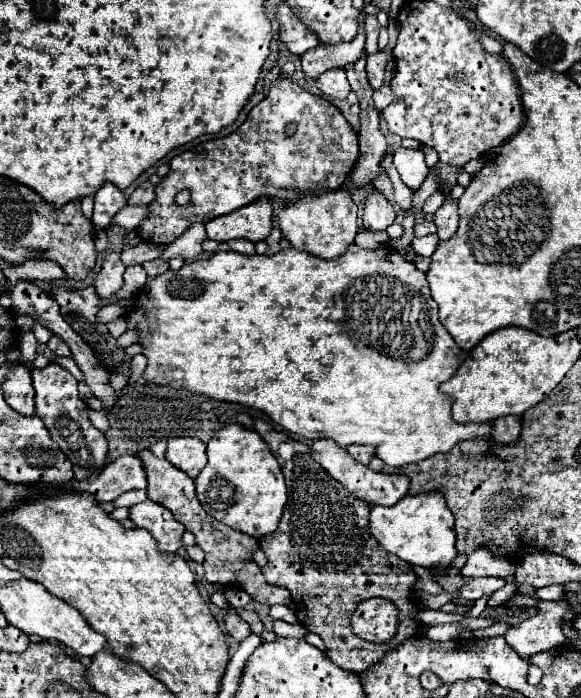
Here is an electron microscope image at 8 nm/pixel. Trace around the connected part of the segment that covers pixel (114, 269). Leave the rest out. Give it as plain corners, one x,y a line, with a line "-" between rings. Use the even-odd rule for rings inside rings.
117,252
107,254
101,270
95,276
95,284
93,284
95,292
101,298
113,300
115,292
123,286
123,272
125,272
125,264
121,262
121,256

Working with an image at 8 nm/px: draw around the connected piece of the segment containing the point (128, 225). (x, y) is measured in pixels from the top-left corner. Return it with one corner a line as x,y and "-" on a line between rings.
125,206
121,212
117,212
113,222
123,226
125,230
135,230
147,216
149,216
147,206

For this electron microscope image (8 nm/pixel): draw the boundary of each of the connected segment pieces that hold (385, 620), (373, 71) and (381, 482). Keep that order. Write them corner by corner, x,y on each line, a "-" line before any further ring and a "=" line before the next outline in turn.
365,600
353,614
353,632
369,642
391,640
397,630
397,608
387,600
=
379,51
374,54
368,54
366,57
366,71
369,76
377,78
377,82
373,82
375,86
381,86
383,84
383,76
385,76
385,66
387,62
392,60
391,53
385,51
=
315,440
311,444
311,456
337,480
341,482
353,496
365,500
369,506
375,506
375,504
381,504
381,506
393,506
395,502
399,502
405,494
407,494
407,488
409,488
409,478
403,476
403,474
381,474
381,472
373,472
369,470
367,466
355,462
349,452
337,444
333,444
333,440

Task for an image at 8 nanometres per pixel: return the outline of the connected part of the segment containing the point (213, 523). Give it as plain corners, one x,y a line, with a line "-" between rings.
137,450
137,456
145,468
145,474
147,474
147,482
149,482
149,500
165,506
167,510
171,510
171,514
189,530
195,534
195,540
197,540
197,546
205,552
205,578
211,582
211,584
223,584
223,586
233,586
233,588
241,588
245,590
255,602
261,602
261,604
267,604
267,606
273,606
273,604
285,604
289,606
291,604
291,596
289,592
285,592
285,588
277,588
277,586
271,586
269,582
265,582
263,574
261,574
261,568
249,558
251,556
251,546
257,546
259,542
255,542
251,536
245,536
243,532
239,530
233,530
217,520
213,520
199,504
197,496
195,496
195,484
189,476
185,476
185,472
177,470
173,464
169,464
167,460
163,458
155,458
151,454
151,450

